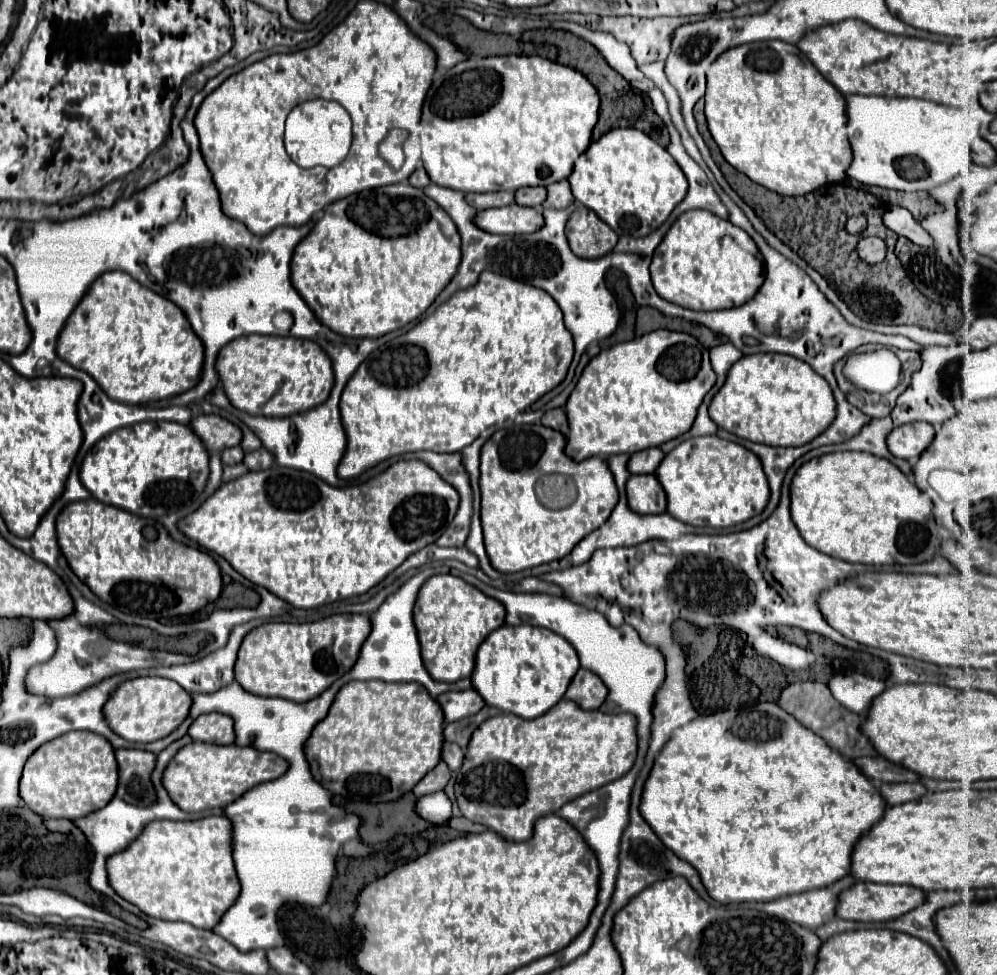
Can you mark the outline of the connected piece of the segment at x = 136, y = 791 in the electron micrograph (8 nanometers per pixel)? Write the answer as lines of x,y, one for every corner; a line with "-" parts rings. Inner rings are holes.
118,749
116,761
120,773
116,795
126,803
138,807
156,803
156,789
150,779
156,767
156,755
140,749

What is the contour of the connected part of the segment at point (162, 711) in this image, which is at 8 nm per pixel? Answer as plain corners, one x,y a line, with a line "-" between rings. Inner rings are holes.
138,677
124,681
108,699
104,715
114,733
134,743
152,743
170,735
188,717
192,695
166,677

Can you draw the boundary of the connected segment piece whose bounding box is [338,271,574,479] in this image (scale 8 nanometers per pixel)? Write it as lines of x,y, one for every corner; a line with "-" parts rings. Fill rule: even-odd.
484,271
476,285
454,293
414,329
378,347
356,369
340,401
348,447
338,467
338,477
358,477
380,461
408,451
462,451
484,429
524,411
558,387
568,373
572,355
574,343
570,331
564,327
562,311
544,289

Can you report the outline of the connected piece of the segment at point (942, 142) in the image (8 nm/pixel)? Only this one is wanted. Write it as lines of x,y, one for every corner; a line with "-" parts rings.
846,97
846,133
854,161
846,175
864,183
896,191
932,191
952,181
972,165
970,145
980,137
980,123
970,111
934,105
924,99

